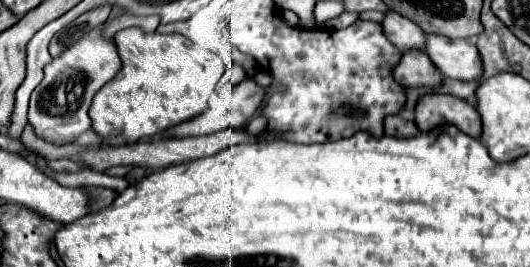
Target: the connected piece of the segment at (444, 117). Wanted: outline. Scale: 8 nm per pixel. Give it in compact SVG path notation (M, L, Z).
M424 95L416 105L416 125L428 133L440 125L456 125L462 133L478 139L482 133L482 119L474 105L452 95Z

